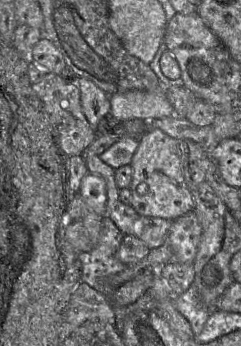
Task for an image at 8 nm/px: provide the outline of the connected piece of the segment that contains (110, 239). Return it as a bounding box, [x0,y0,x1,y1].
[78,216,127,294]

